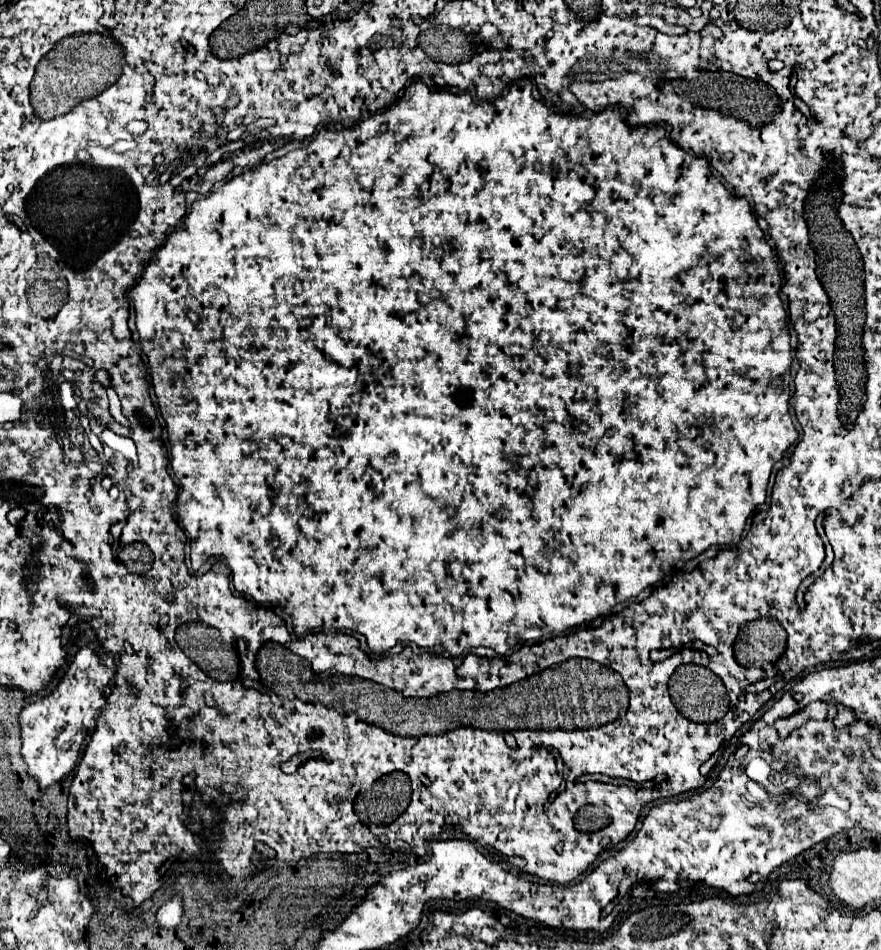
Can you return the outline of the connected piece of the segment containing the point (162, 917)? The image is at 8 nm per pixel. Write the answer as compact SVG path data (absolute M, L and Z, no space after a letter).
M171 896L157 912L155 912L155 920L161 928L165 930L177 930L177 926L183 920L183 898L181 896Z

